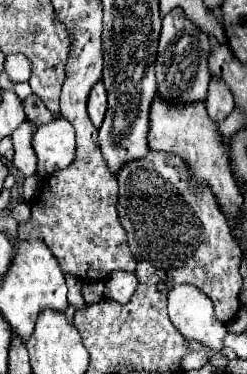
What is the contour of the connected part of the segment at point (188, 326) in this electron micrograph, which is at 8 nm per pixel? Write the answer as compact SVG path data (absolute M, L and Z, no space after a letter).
M177 284L169 290L167 300L169 318L187 340L197 340L213 350L223 348L227 330L225 324L215 318L213 302L207 294L191 284Z

